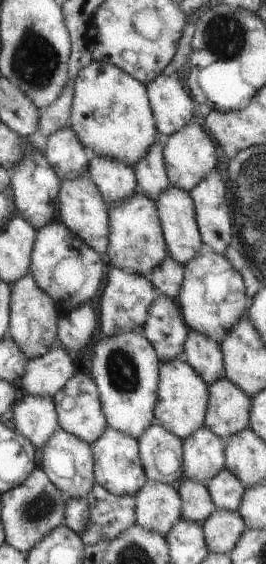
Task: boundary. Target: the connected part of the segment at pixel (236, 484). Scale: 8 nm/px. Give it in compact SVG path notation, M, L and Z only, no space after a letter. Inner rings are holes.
M227 469L220 471L211 481L208 481L206 488L217 510L238 513L246 489L231 471Z

